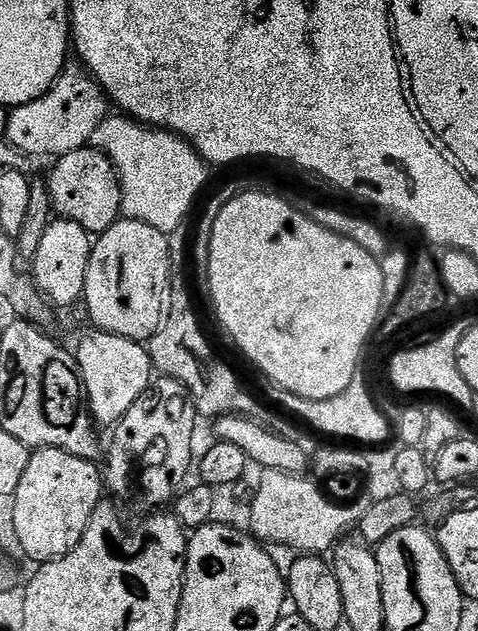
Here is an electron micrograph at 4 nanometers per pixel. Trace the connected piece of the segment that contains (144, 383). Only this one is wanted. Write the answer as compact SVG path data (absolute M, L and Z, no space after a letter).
M85 329L85 334L76 342L74 362L78 367L78 377L86 395L90 413L101 427L112 428L126 416L136 400L149 393L148 386L154 379L152 361L147 349L141 343L114 336L105 330Z

